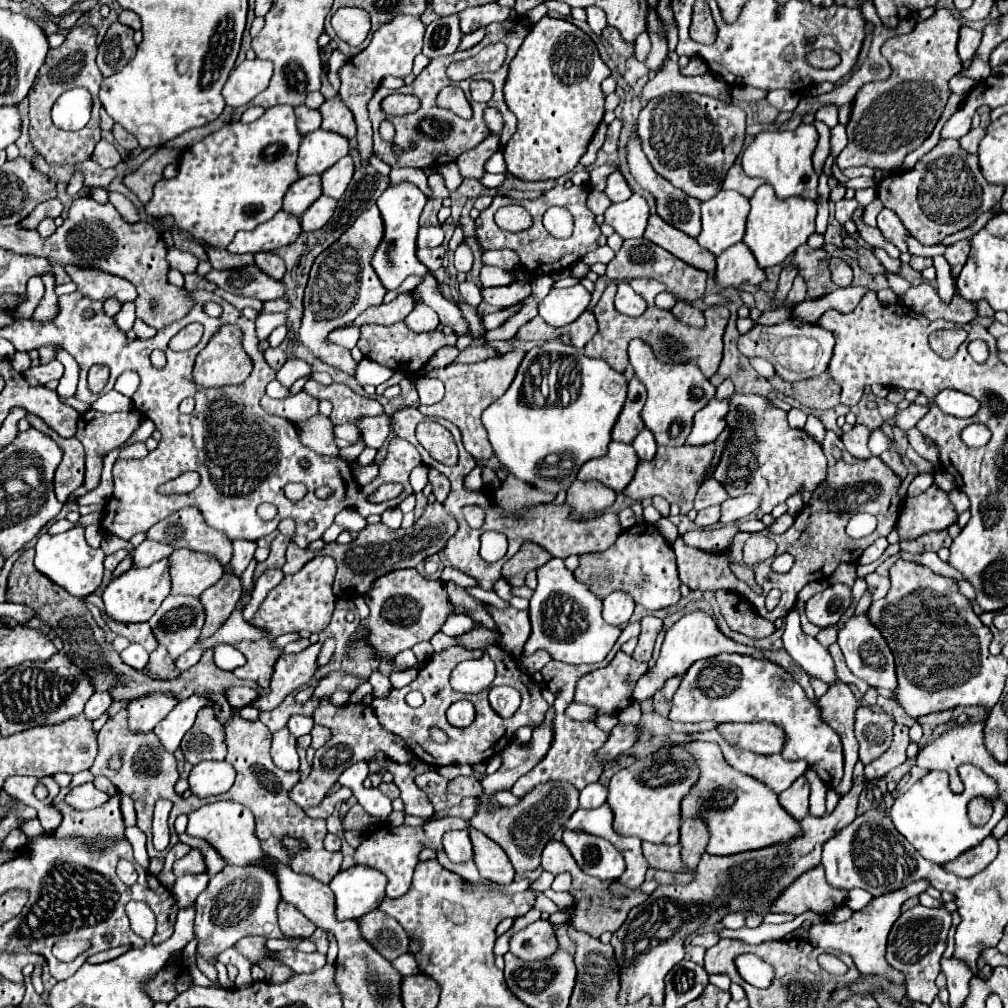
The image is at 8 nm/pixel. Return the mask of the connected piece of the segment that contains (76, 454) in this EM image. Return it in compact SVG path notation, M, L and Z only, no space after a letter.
M27 415L27 421L35 429L41 429L41 431L49 433L57 441L57 445L63 449L63 461L59 463L59 467L55 471L55 495L57 495L57 499L61 503L65 503L69 493L83 485L83 473L85 473L85 451L83 451L83 445L75 437L73 439L65 439L65 437L57 435L37 415Z

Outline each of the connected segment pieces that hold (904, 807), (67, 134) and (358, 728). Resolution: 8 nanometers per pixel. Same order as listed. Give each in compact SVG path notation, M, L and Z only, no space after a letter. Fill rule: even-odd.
M961 765L959 775L961 775L961 781L965 783L963 793L953 793L949 789L949 775L947 773L933 771L933 773L925 775L921 781L917 781L907 793L897 797L891 807L891 821L893 821L895 829L903 837L907 837L907 841L925 859L929 859L933 863L945 863L945 861L957 857L959 853L963 853L965 849L979 845L1005 815L1005 805L999 803L987 825L983 825L983 827L971 825L971 821L967 817L967 803L977 795L995 797L997 785L991 777L987 777L981 769L977 769L973 765Z
M83 23L79 27L73 27L67 37L65 43L57 49L51 49L47 53L45 63L41 65L39 73L37 73L37 81L33 83L33 89L29 91L29 139L33 149L49 163L55 167L63 167L63 165L71 165L77 167L81 163L85 163L87 159L91 159L93 147L97 145L97 141L101 139L101 127L99 127L99 85L103 81L103 75L95 63L95 55L97 55L97 31ZM73 87L83 87L93 95L93 111L91 111L91 119L87 123L87 127L79 129L79 131L63 131L57 129L51 121L51 107L57 101L57 97L61 97L61 93L65 93L67 89Z
M327 699L321 701L319 709L315 711L313 719L325 727L331 729L333 737L321 747L315 751L315 759L313 759L313 765L311 765L311 773L305 781L297 783L289 797L303 809L307 807L317 807L325 795L329 793L329 789L337 783L339 775L351 767L353 763L359 763L359 761L369 761L373 757L375 751L383 751L389 759L397 761L397 763L407 763L409 761L409 749L405 749L405 743L399 739L399 737L393 737L393 733L385 731L379 723L377 723L377 717L373 713L373 707L371 705L363 705L363 703L357 703L357 705L341 705L341 707L335 707L331 705Z

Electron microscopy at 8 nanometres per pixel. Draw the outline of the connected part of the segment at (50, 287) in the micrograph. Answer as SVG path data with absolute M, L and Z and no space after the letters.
M45 273L41 278L45 286L45 294L32 317L36 321L52 321L59 311L58 296L54 292L54 277L52 273Z

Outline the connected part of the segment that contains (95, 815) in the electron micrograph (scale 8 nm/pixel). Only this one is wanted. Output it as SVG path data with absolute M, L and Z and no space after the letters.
M113 795L109 797L107 803L101 807L89 809L89 811L77 811L71 809L67 803L57 805L57 809L63 815L61 825L53 831L57 839L71 839L71 837L81 837L89 841L85 847L91 853L101 851L103 843L107 841L121 841L125 839L125 823L121 815L121 797Z

